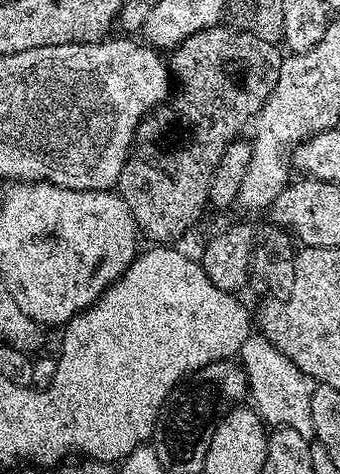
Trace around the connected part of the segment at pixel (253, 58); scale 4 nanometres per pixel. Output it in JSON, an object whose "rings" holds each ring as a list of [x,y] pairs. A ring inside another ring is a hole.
{"rings":[[[216,26],[201,30],[197,34],[185,38],[185,42],[176,45],[170,53],[171,60],[169,56],[169,71],[173,77],[173,95],[166,102],[160,104],[159,107],[150,109],[147,115],[140,120],[139,131],[135,134],[135,143],[131,149],[131,155],[128,156],[125,166],[121,170],[117,191],[129,206],[129,214],[133,214],[136,229],[142,235],[144,232],[151,239],[151,242],[156,245],[167,246],[172,242],[179,242],[175,240],[181,239],[202,218],[203,211],[208,211],[209,182],[213,182],[213,170],[217,170],[217,162],[221,162],[221,154],[225,154],[225,146],[242,133],[239,131],[246,126],[247,120],[249,124],[258,117],[259,111],[263,108],[263,103],[273,94],[273,86],[277,86],[277,74],[281,74],[284,53],[276,45],[261,42],[261,38],[257,38],[253,34],[243,34],[240,35],[243,37],[239,40],[239,77],[235,80],[235,84],[239,88],[231,88],[231,36],[233,36],[232,29],[226,26]]]}

